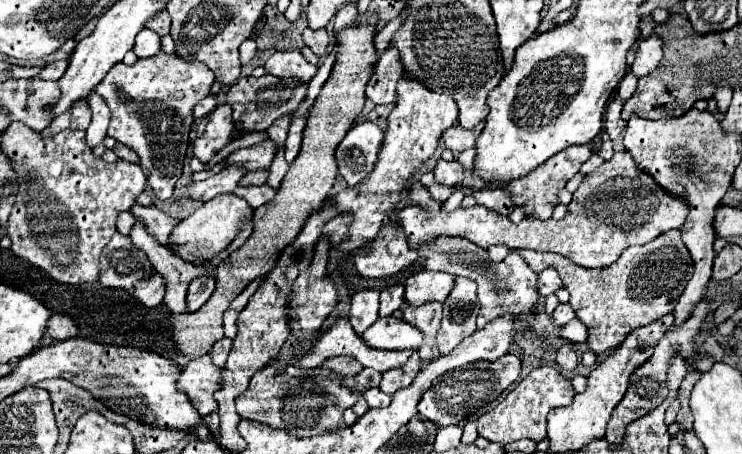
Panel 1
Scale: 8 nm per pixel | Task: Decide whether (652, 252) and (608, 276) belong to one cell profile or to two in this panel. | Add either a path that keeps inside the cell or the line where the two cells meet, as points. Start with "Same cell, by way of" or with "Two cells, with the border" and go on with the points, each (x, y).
Same cell, by way of (632, 265)

